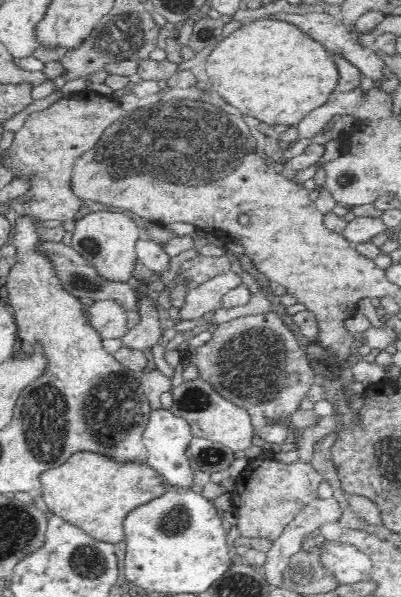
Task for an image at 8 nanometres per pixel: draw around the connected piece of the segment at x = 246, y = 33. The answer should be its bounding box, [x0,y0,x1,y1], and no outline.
[200,18,338,127]

